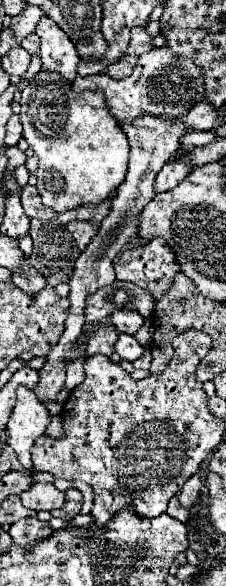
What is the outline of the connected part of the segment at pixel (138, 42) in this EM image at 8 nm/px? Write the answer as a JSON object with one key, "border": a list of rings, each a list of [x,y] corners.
{"border":[[[133,27],[133,29],[131,29],[131,41],[129,41],[127,53],[143,55],[143,53],[147,53],[151,47],[153,47],[153,37],[147,35],[145,27]]]}

